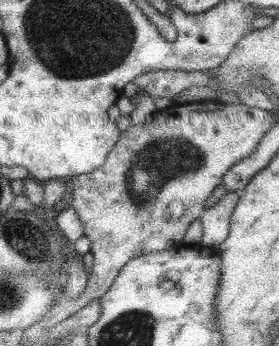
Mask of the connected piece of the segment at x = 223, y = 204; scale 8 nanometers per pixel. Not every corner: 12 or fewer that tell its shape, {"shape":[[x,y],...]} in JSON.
{"shape":[[242,192],[227,193],[199,217],[201,248],[217,248],[229,234]]}

